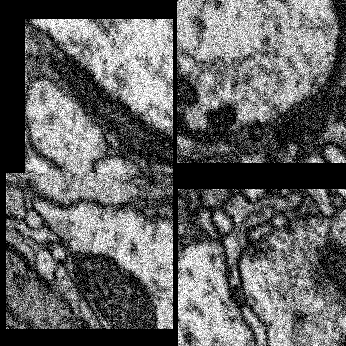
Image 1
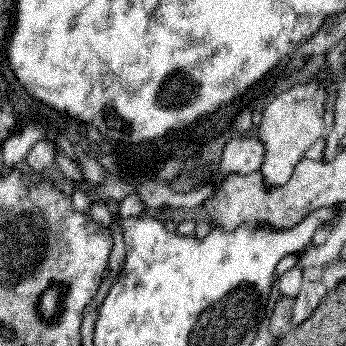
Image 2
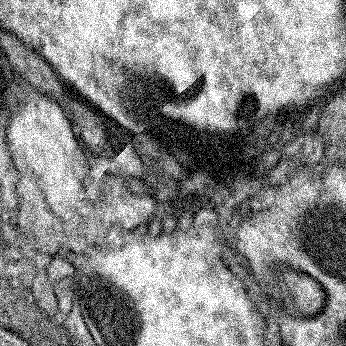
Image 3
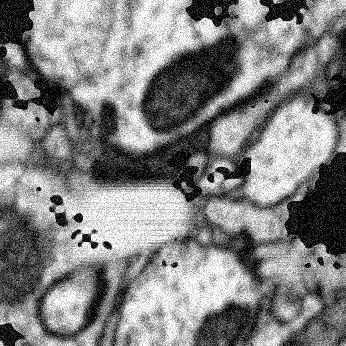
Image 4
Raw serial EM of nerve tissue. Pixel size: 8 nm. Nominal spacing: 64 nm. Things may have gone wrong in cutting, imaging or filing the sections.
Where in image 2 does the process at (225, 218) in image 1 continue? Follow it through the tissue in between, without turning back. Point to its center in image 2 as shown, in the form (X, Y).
(130, 206)

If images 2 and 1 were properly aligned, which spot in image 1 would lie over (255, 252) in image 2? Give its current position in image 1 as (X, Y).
(92, 232)

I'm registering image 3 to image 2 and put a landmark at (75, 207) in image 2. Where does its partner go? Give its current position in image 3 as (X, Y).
(277, 203)

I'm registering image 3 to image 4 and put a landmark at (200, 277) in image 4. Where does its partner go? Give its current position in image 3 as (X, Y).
(144, 266)

